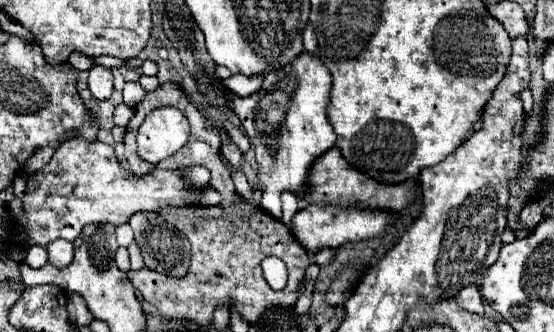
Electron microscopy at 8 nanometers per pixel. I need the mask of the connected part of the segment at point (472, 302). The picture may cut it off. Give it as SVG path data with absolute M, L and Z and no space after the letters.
M468 285L464 289L460 289L454 297L454 301L466 309L466 311L472 311L472 313L478 313L478 315L484 315L484 303L480 299L480 293L478 293L478 287L476 285Z

